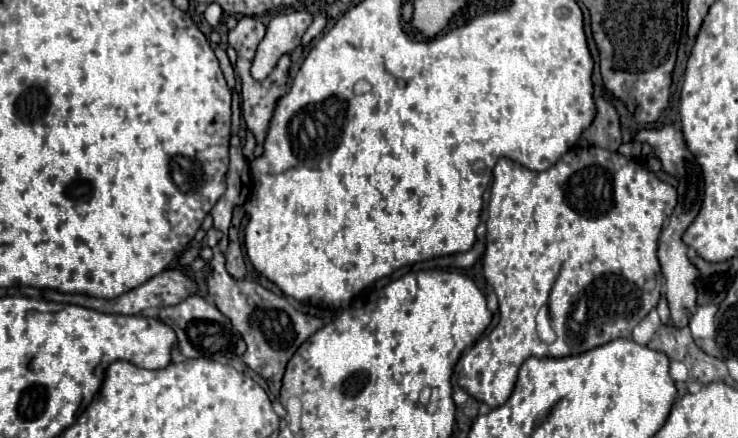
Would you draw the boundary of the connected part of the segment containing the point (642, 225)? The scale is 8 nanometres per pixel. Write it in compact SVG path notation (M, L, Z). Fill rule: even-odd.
M576 146L544 172L534 172L510 158L500 158L494 166L484 252L484 276L498 296L500 322L460 356L454 366L456 384L476 400L498 408L510 398L518 368L526 358L578 356L580 352L608 344L608 340L616 340L616 336L632 336L636 324L660 300L662 270L656 248L662 224L674 206L674 186L662 182L632 158L606 148Z

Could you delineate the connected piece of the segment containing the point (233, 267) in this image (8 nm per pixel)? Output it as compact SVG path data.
M232 228L232 238L230 238L228 252L226 252L226 268L234 278L244 278L246 276L246 264L244 264L244 256L242 256L242 248L240 248L236 228Z

